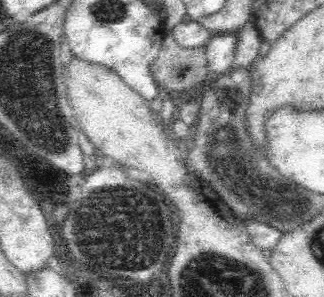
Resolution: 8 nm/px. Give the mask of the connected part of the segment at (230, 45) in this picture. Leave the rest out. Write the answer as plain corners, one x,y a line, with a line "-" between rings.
216,33
206,45
206,59
214,77
224,77
234,71
238,35
236,33

